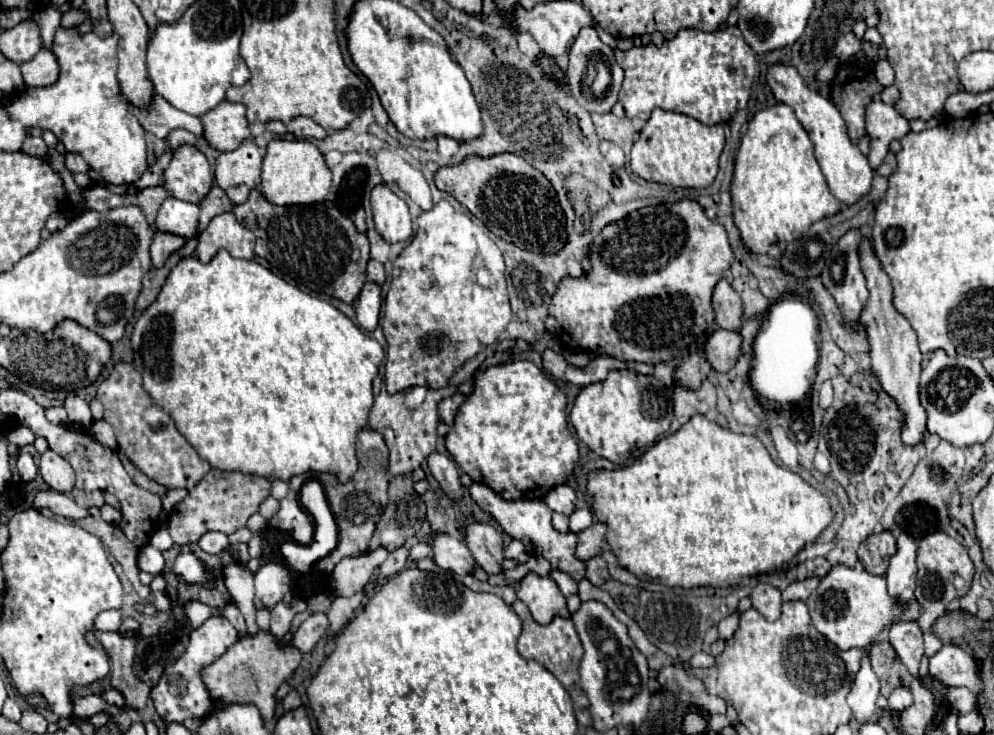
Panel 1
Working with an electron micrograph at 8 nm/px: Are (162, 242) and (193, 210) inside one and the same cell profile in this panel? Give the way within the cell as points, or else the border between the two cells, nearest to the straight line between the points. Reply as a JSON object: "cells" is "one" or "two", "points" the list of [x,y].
{"cells":"two","points":[[156,232],[172,233],[173,235],[179,235],[179,237],[184,237],[186,240]]}

